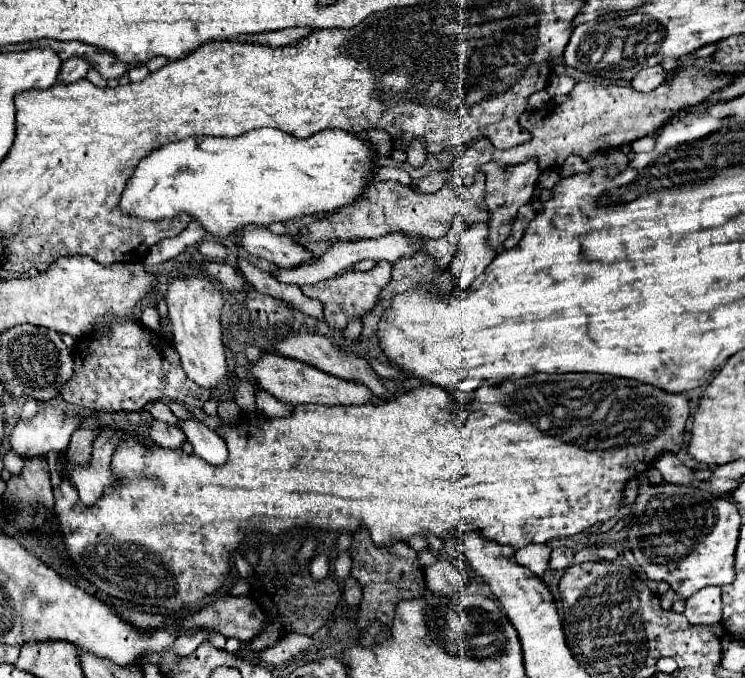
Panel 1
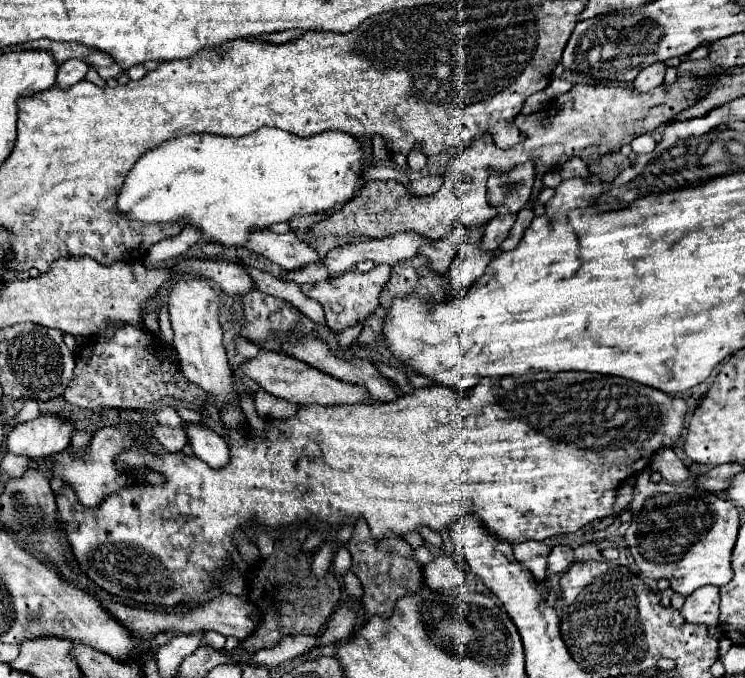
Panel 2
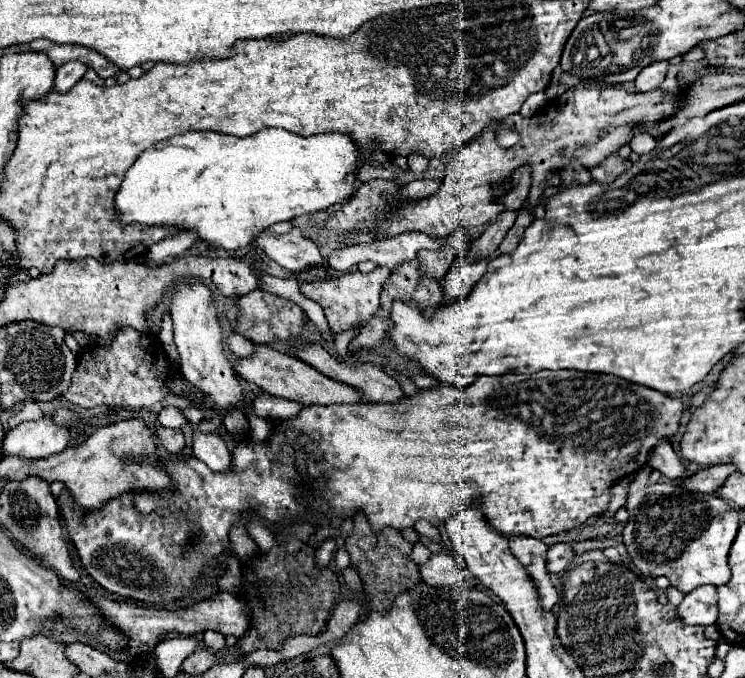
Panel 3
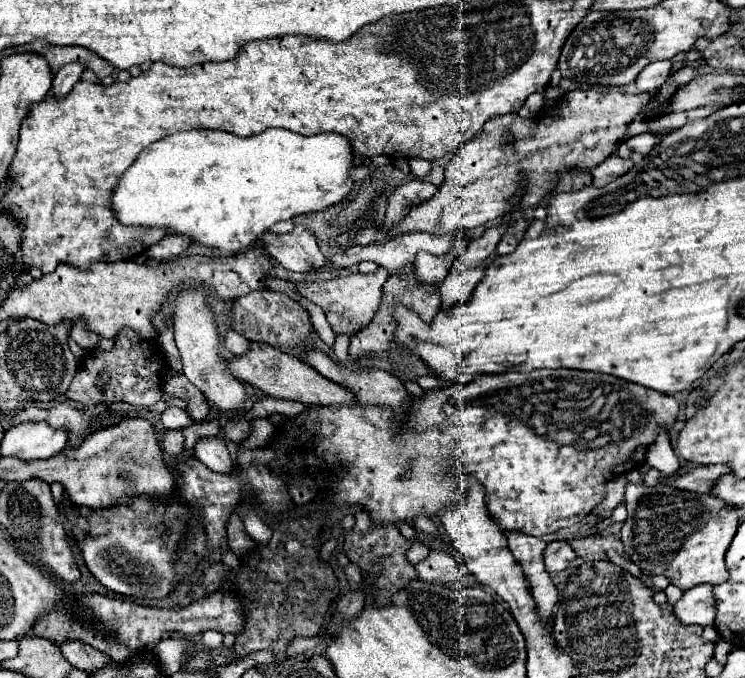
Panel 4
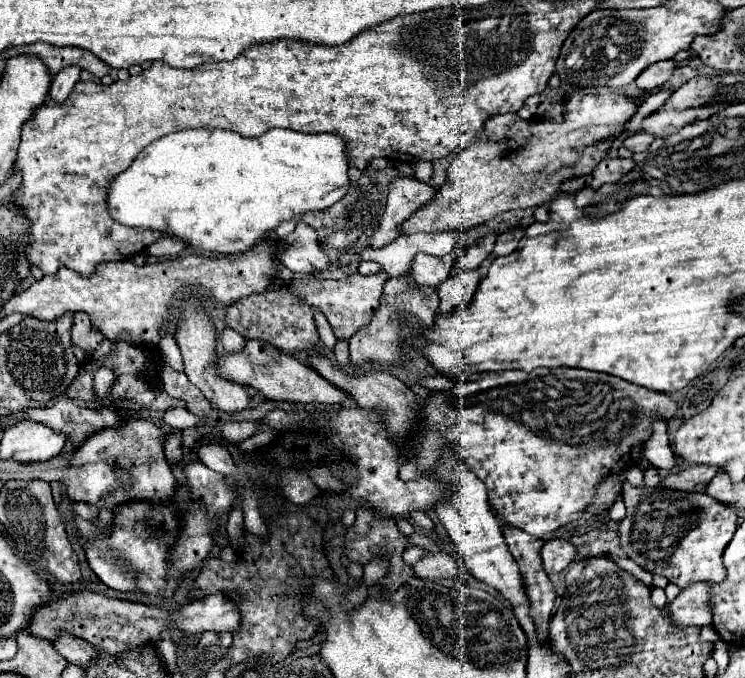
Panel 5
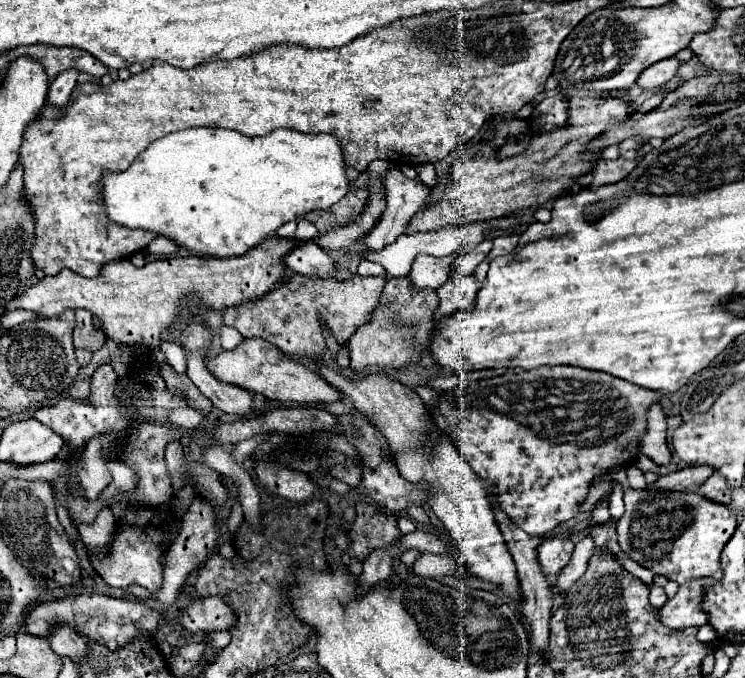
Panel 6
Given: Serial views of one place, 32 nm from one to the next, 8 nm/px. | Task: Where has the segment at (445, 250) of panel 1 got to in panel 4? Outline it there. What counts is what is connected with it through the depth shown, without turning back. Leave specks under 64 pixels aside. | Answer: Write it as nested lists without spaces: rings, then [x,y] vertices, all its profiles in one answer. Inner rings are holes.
[[[418,252],[414,262],[416,276],[420,278],[420,282],[440,284],[448,276],[454,258],[456,258],[454,252],[448,252],[448,256],[432,256],[428,252]]]

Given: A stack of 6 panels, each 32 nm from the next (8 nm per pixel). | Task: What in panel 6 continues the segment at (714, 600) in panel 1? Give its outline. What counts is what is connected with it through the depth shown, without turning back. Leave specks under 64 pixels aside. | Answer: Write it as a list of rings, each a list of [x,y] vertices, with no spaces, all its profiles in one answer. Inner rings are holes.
[[[690,580],[682,584],[678,594],[660,608],[660,618],[670,628],[704,626],[708,624],[708,614],[704,614],[702,600],[704,584],[700,580]]]

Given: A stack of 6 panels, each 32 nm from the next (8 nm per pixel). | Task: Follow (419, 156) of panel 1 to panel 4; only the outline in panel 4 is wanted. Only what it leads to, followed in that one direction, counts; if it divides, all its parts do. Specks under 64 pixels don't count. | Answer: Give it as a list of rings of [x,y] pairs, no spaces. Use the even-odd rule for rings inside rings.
[[[412,158],[412,160],[410,160],[410,170],[412,170],[418,178],[424,178],[424,176],[430,172],[430,162],[428,162],[428,160],[422,160],[422,158]]]

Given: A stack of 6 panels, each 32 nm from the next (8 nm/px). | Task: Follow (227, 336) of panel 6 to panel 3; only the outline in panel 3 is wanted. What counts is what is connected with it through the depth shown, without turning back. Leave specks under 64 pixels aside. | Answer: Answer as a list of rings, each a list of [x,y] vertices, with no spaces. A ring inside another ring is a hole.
[[[232,334],[230,340],[228,340],[228,344],[230,344],[230,348],[232,348],[232,352],[236,356],[248,358],[248,356],[252,356],[256,352],[256,346],[250,340],[246,340],[244,336],[240,336],[240,334]]]

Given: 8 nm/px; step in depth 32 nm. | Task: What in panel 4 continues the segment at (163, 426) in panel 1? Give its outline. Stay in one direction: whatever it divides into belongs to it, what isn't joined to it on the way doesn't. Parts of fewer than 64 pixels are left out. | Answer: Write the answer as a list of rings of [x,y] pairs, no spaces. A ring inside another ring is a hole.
[[[164,430],[160,438],[162,438],[162,448],[166,450],[166,454],[182,454],[184,450],[182,430]]]

